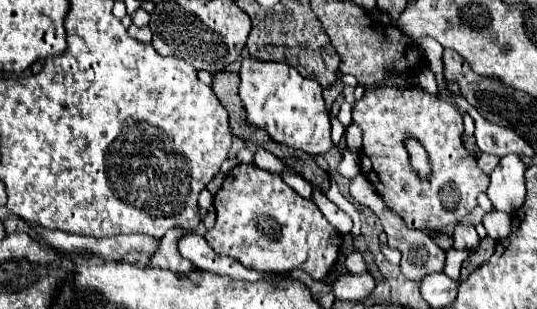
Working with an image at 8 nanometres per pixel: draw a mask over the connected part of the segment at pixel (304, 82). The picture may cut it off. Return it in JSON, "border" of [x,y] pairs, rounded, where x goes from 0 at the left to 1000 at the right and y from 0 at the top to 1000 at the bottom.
{"border":[[[456,188],[449,207],[445,311],[460,356],[460,395],[490,414],[501,440],[531,472],[564,485],[579,505],[605,498],[620,479],[616,395],[601,324],[601,285],[575,252],[564,252],[531,201],[486,201]]]}

